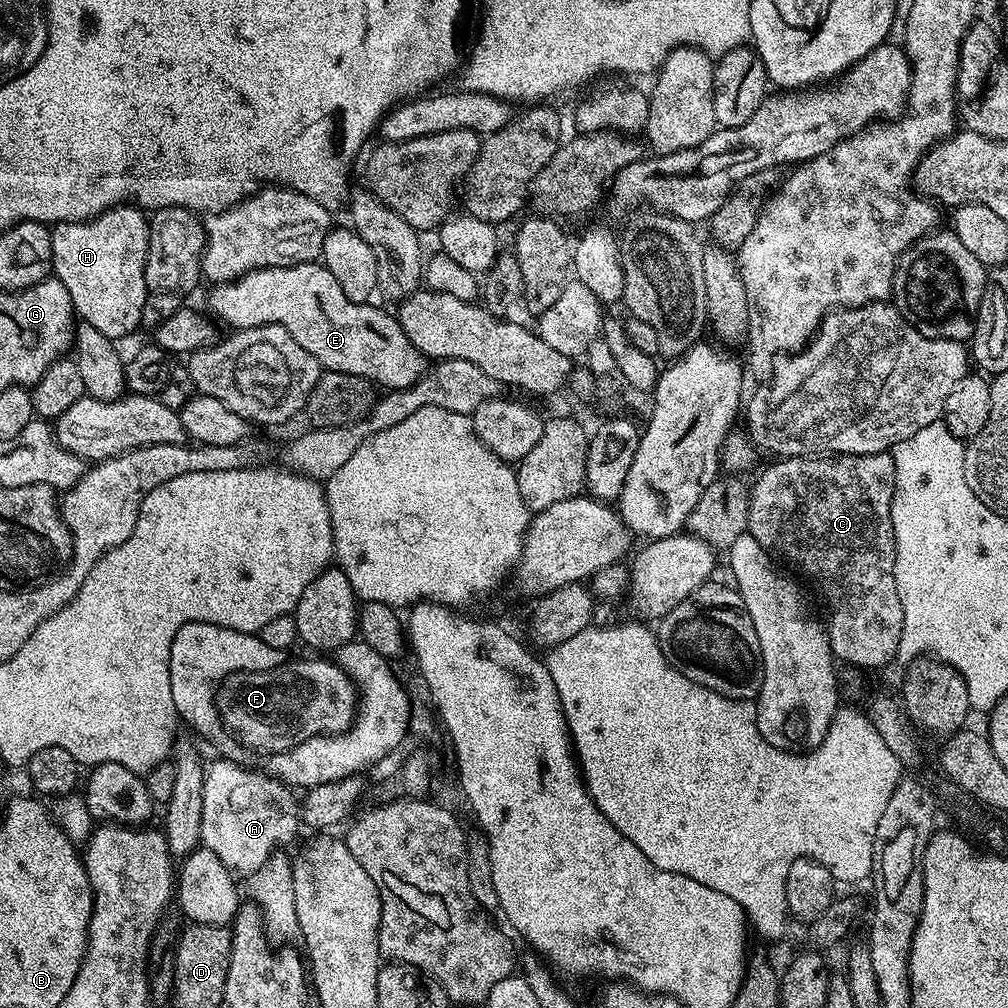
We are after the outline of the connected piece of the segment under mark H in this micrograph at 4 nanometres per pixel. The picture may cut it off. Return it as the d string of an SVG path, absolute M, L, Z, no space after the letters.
M121 206L92 220L58 224L51 229L52 272L66 286L73 312L114 342L140 328L142 302L150 291L144 273L150 246L149 223L141 209Z

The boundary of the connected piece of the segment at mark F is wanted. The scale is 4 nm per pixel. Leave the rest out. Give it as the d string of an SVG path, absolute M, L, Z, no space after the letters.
M328 658L316 659L320 660L289 659L287 662L279 664L277 668L267 668L266 670L258 670L257 672L235 672L227 676L216 690L216 708L220 712L220 721L224 724L225 729L227 729L235 739L239 740L245 749L251 750L251 748L253 748L256 752L271 754L273 752L288 752L294 746L298 746L302 742L306 742L315 736L336 736L339 732L345 732L346 729L351 728L352 721L356 718L356 710L358 707L358 693L355 684L353 684L352 679L340 669L339 664Z

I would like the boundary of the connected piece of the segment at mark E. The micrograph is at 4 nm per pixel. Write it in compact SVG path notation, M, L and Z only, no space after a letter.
M323 263L259 268L239 280L217 284L211 290L207 311L221 325L229 324L232 330L267 324L286 326L294 342L318 358L321 369L361 376L381 389L391 390L414 386L430 367L428 357L410 342L391 311L383 312L372 302L350 302Z

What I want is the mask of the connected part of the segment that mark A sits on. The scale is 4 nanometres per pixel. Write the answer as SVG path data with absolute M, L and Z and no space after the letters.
M216 758L213 764L207 765L204 774L204 789L202 790L202 834L200 835L200 842L203 847L210 849L214 854L218 854L218 858L222 860L224 865L233 872L233 874L251 874L262 870L262 866L266 866L266 862L272 856L277 855L281 851L280 848L283 844L288 844L296 836L296 831L301 831L302 821L300 819L300 800L298 799L297 793L293 789L289 788L287 784L276 780L274 777L268 775L267 771L260 770L255 772L252 768L243 768L243 763L234 760L225 760L223 758Z

